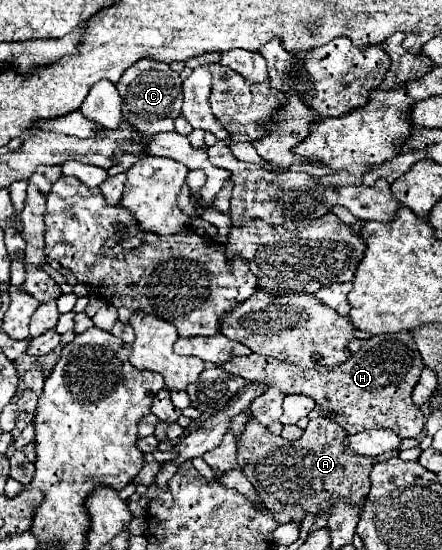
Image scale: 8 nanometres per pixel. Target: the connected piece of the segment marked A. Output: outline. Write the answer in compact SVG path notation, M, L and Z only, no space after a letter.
M327 417L309 421L305 435L297 441L287 441L281 435L273 435L259 421L251 419L237 441L237 463L245 477L253 483L257 495L265 507L275 513L275 521L303 523L307 515L317 517L323 503L333 509L339 501L349 505L361 505L371 489L369 473L375 463L373 457L347 453L343 441L349 433Z

